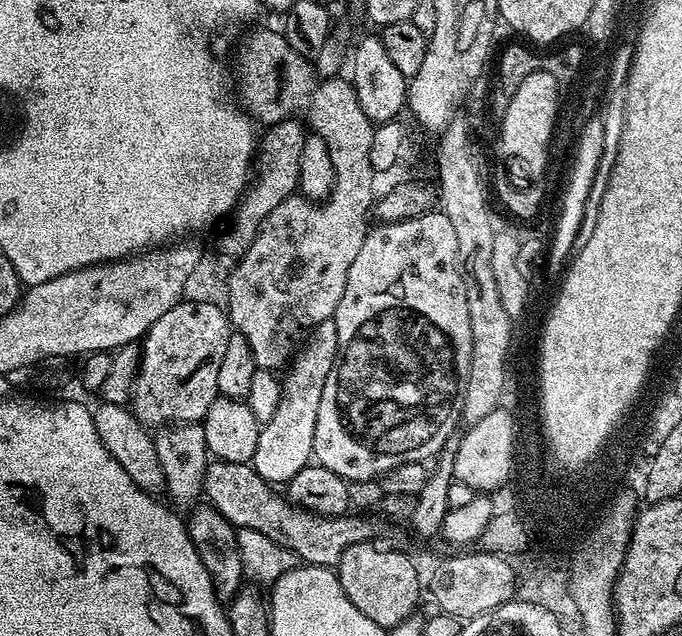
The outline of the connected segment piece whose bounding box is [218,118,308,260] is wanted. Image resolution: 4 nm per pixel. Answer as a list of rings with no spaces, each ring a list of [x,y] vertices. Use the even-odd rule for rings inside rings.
[[[289,118],[271,125],[265,132],[267,134],[265,138],[263,135],[258,150],[253,180],[233,209],[232,222],[218,242],[219,250],[230,260],[240,259],[244,255],[271,210],[299,189],[301,152],[308,135],[305,125],[299,119]]]

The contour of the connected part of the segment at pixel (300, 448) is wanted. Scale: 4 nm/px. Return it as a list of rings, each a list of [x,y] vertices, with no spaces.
[[[330,318],[311,329],[287,365],[281,379],[282,395],[278,400],[278,408],[274,410],[270,422],[261,427],[258,443],[250,461],[255,472],[268,483],[288,483],[294,474],[307,467],[311,461],[319,403],[322,400],[326,378],[333,369],[337,350],[337,322]]]

